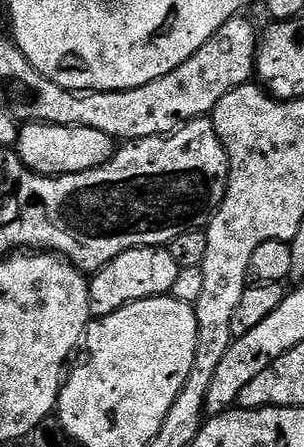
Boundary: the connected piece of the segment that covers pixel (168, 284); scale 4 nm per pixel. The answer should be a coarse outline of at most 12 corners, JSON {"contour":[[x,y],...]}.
{"contour":[[167,246],[121,252],[90,275],[92,319],[170,295]]}

